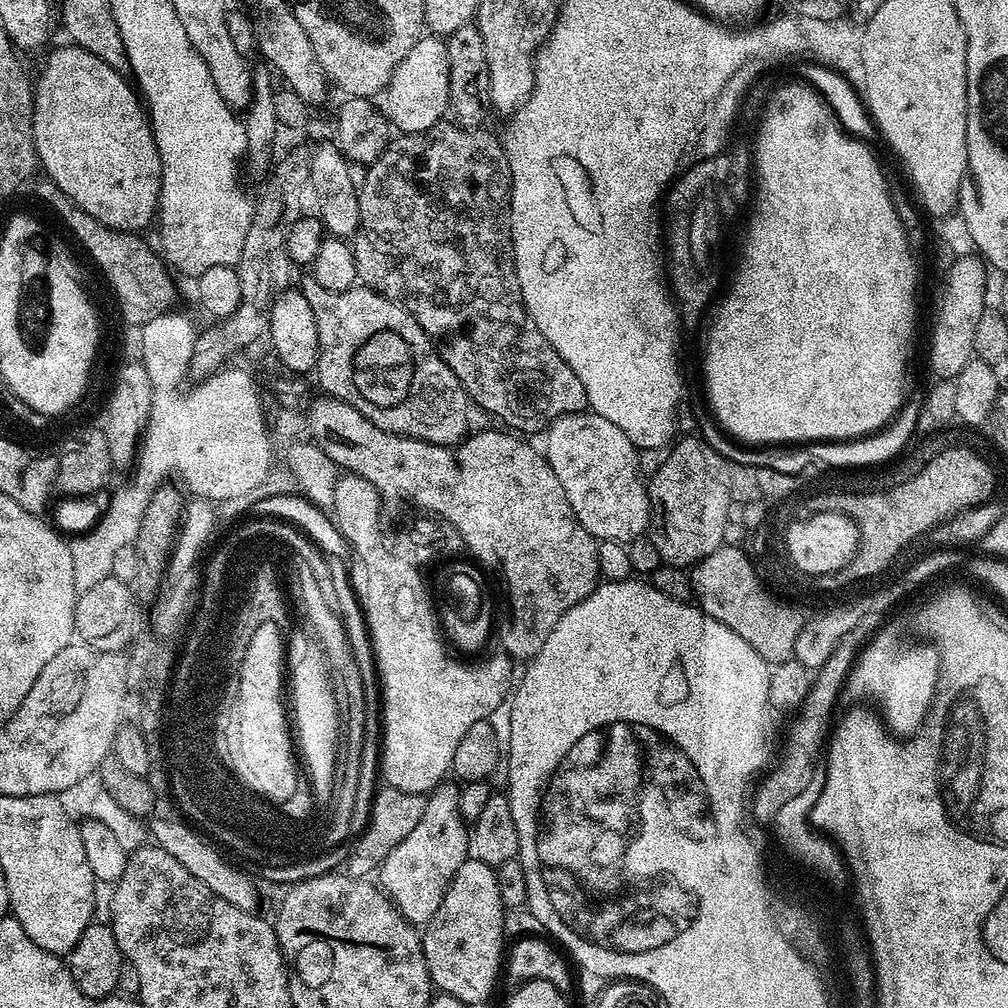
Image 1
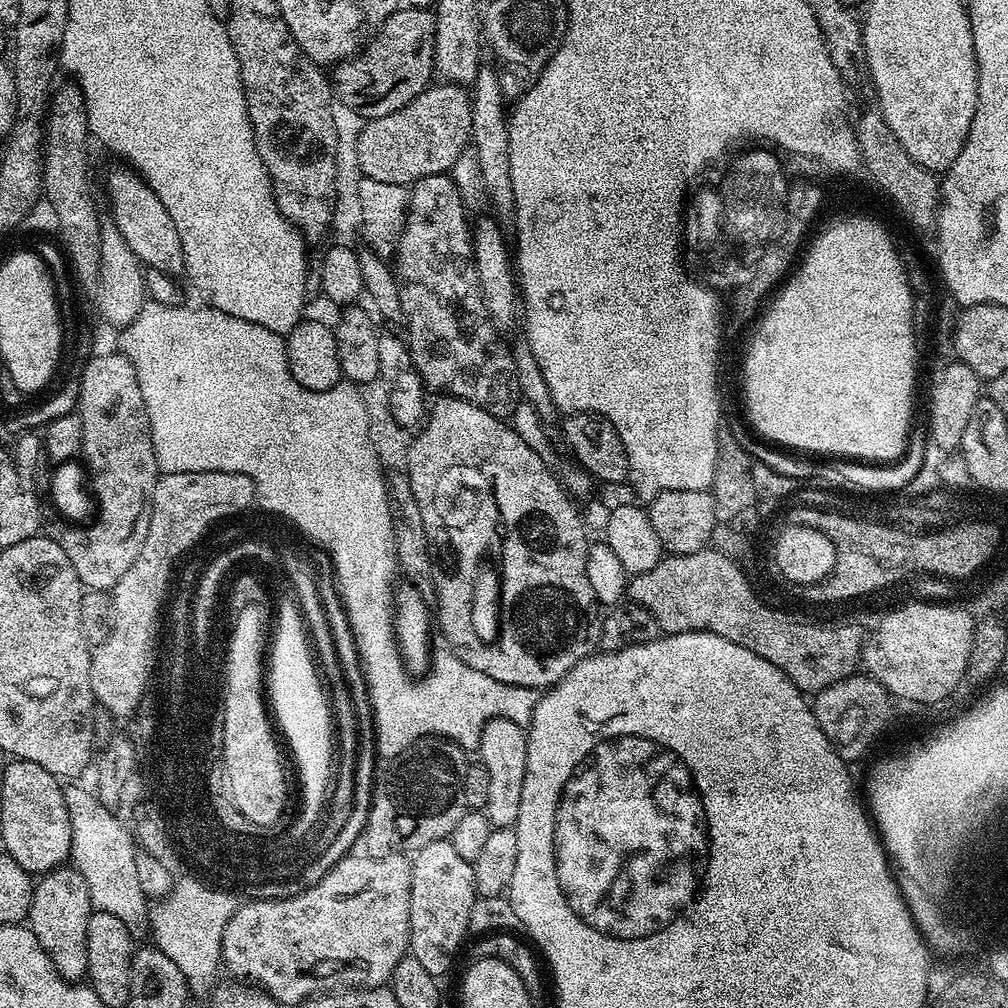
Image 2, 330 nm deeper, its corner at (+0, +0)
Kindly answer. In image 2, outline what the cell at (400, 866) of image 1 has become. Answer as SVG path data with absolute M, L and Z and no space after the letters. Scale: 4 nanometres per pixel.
M354 855L343 856L334 866L334 870L330 870L330 874L326 874L326 878L322 878L322 882L313 884L312 888L301 894L297 900L291 900L285 904L258 904L253 905L244 912L234 913L233 917L226 923L225 932L222 934L221 954L222 964L225 969L227 967L232 972L237 972L239 979L244 982L251 982L253 985L259 986L268 995L272 996L282 1006L294 1006L294 998L300 996L300 972L302 970L312 970L312 966L318 960L350 960L352 964L344 964L344 974L340 980L341 985L348 988L379 988L387 985L392 978L394 966L398 966L398 962L402 957L409 955L408 939L410 938L410 878L412 877L412 866L407 855L391 856L390 858L358 858Z

